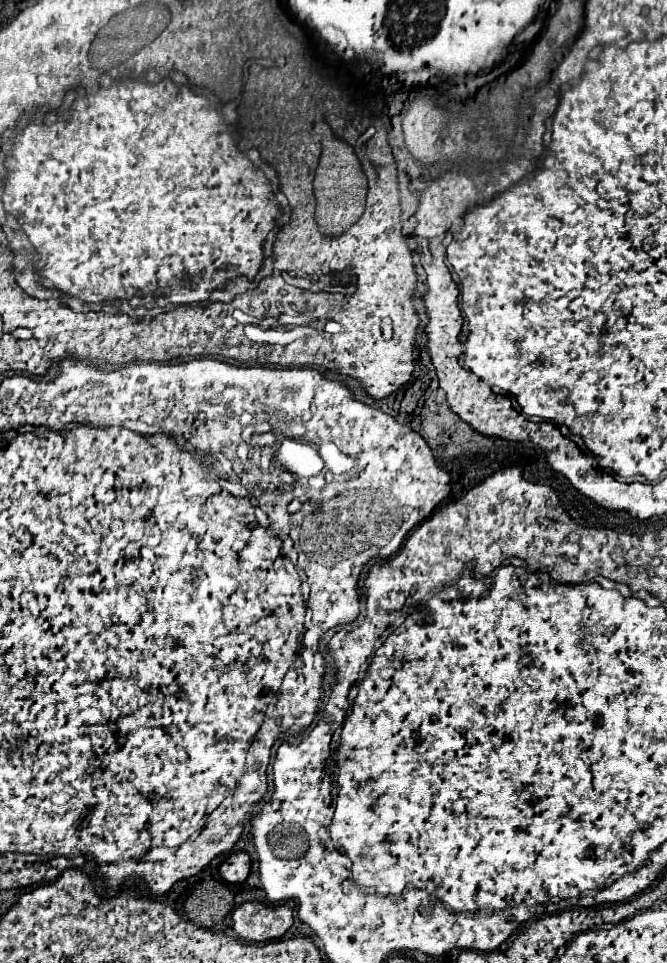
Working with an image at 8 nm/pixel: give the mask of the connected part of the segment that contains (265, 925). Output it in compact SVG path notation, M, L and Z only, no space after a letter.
M243 902L231 914L233 930L249 942L269 942L281 938L293 924L293 902L267 906L261 902Z

